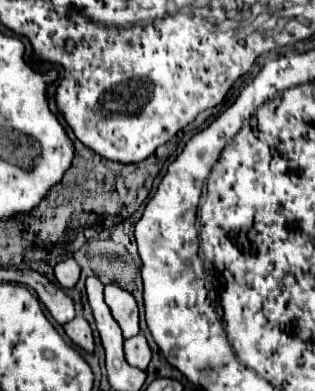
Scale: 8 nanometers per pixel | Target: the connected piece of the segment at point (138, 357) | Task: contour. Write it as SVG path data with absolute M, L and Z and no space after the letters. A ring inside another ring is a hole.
M143 334L125 340L125 360L139 370L147 370L151 360L151 350Z

